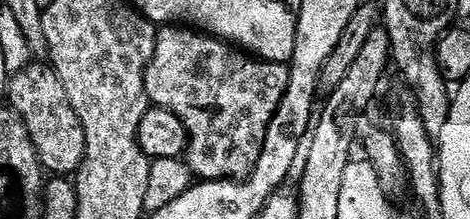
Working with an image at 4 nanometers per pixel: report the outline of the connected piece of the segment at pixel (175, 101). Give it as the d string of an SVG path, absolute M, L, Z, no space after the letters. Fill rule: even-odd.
M166 23L155 32L154 46L142 71L144 91L153 104L172 111L186 129L184 164L195 178L203 181L245 179L256 163L268 123L286 91L287 66L243 51L205 31L182 23Z

